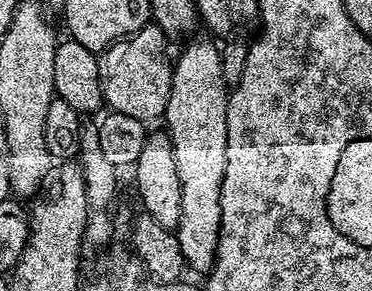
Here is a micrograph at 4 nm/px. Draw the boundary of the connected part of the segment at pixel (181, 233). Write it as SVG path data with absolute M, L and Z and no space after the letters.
M208 39L188 44L180 56L175 56L169 103L162 116L163 122L168 122L166 134L172 138L182 193L182 217L175 233L178 245L182 245L185 264L201 273L211 271L216 262L222 225L222 177L226 173L228 132L226 109L230 94L230 88L224 83L221 48Z

